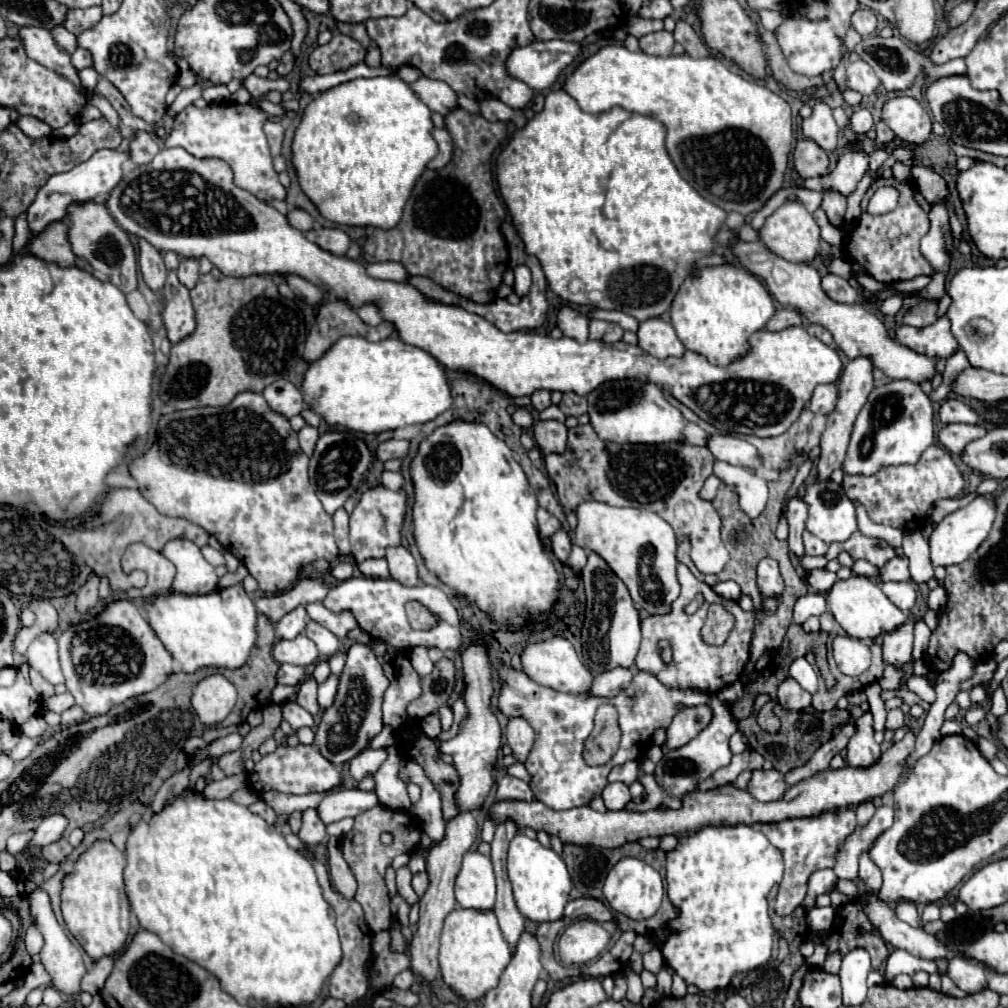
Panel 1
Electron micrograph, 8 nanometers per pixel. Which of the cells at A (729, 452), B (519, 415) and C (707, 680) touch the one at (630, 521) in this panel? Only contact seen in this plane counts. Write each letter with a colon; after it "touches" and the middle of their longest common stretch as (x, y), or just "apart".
A: apart
B: apart
C: touches (674, 600)

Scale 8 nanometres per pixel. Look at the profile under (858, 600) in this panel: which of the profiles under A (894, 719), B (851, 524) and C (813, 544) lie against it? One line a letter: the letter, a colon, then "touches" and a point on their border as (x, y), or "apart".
A: apart
B: apart
C: apart

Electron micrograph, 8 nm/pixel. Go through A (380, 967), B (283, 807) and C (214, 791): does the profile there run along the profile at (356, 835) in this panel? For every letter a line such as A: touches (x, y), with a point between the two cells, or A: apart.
A: touches (381, 930)
B: apart
C: apart

